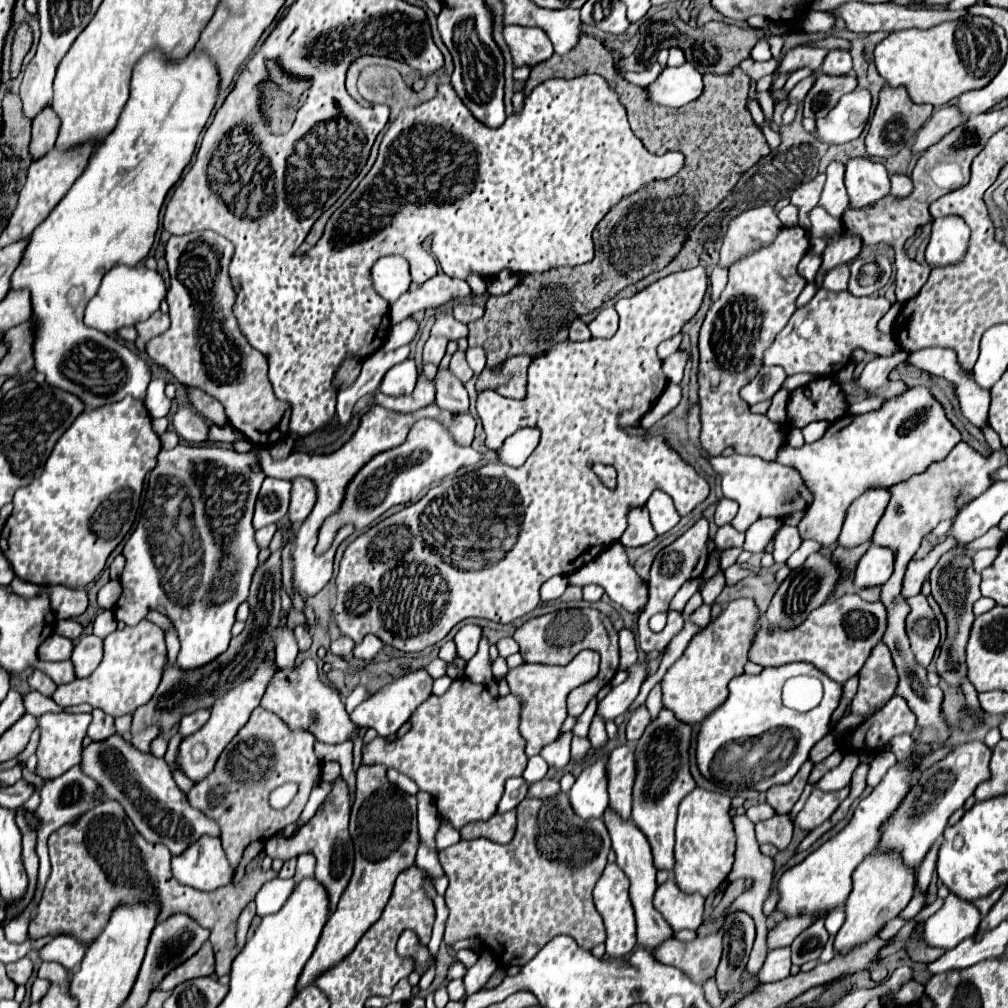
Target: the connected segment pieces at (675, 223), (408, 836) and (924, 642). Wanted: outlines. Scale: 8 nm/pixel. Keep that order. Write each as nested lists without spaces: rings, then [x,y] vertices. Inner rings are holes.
[[[582,35],[572,53],[554,53],[548,61],[530,71],[524,83],[524,95],[532,93],[532,89],[546,79],[574,79],[586,73],[602,75],[608,85],[616,89],[620,103],[628,111],[634,135],[650,153],[676,149],[684,155],[684,167],[662,183],[644,185],[604,215],[594,231],[596,255],[590,263],[534,273],[522,279],[510,293],[500,297],[492,295],[486,301],[482,319],[468,325],[468,345],[486,349],[488,367],[496,367],[520,353],[528,353],[530,357],[542,355],[552,345],[568,339],[568,327],[576,317],[592,313],[620,289],[664,269],[680,253],[690,231],[726,199],[752,165],[770,153],[760,127],[752,121],[748,111],[750,77],[744,75],[740,67],[728,75],[704,75],[702,101],[692,101],[692,105],[680,109],[660,107],[648,99],[644,87],[632,85],[620,75],[614,67],[612,53],[602,41]]]
[[[384,765],[360,767],[356,771],[356,799],[350,813],[350,835],[354,841],[354,873],[352,879],[342,893],[336,911],[330,915],[322,937],[318,941],[316,951],[306,963],[298,989],[310,985],[324,969],[330,969],[338,961],[342,961],[360,941],[360,937],[368,931],[368,927],[378,921],[384,911],[394,881],[400,871],[414,865],[416,849],[418,849],[418,821],[416,821],[416,797],[400,791],[386,779]],[[396,793],[402,793],[396,797]]]
[[[922,593],[908,599],[908,605],[912,607],[912,611],[906,621],[906,631],[912,643],[912,651],[916,655],[916,661],[928,667],[940,643],[938,619],[934,615],[934,609],[928,605],[928,599]]]

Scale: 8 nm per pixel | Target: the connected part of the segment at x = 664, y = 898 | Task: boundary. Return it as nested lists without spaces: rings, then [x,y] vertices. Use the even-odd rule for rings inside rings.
[[[672,875],[656,889],[654,907],[674,931],[696,931],[704,919],[704,897],[700,893],[682,893]]]

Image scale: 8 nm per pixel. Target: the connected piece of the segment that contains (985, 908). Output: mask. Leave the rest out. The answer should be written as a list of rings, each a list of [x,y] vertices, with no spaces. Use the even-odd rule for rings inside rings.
[[[998,887],[998,889],[994,889],[988,897],[982,897],[982,899],[976,899],[976,901],[974,901],[974,905],[978,907],[978,911],[980,911],[980,915],[982,915],[982,917],[992,909],[992,905],[1000,899],[1000,895],[1002,895],[1002,893],[1004,893],[1004,887]]]

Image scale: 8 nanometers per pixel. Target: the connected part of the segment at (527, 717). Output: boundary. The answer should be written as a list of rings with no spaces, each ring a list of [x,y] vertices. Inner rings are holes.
[[[584,651],[578,653],[568,667],[548,667],[548,665],[520,665],[516,669],[508,671],[508,687],[510,693],[520,699],[522,711],[520,711],[520,735],[526,741],[526,757],[534,757],[540,753],[540,749],[560,735],[560,725],[566,719],[566,695],[576,689],[578,685],[584,685],[592,681],[598,675],[600,655],[596,651]]]

